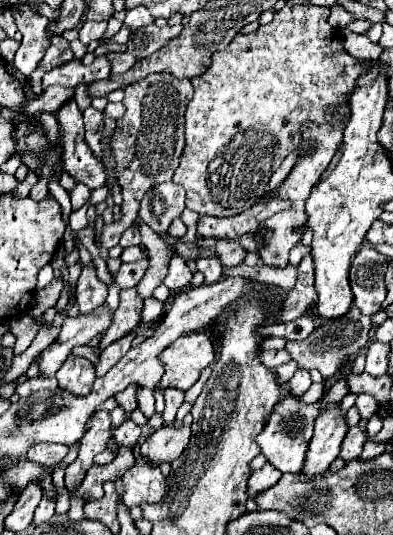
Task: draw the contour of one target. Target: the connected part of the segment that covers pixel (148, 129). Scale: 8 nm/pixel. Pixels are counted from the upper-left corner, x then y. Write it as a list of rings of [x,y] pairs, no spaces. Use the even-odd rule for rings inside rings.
[[[162,72],[150,74],[144,80],[126,86],[124,92],[126,96],[122,104],[126,106],[126,114],[116,122],[112,136],[112,156],[116,158],[118,184],[124,196],[122,218],[110,226],[104,226],[100,238],[104,248],[114,248],[120,242],[124,230],[134,224],[142,196],[152,186],[172,178],[184,150],[184,110],[192,96],[192,84],[186,78],[178,80]]]

